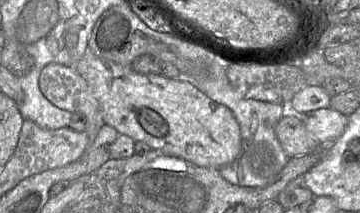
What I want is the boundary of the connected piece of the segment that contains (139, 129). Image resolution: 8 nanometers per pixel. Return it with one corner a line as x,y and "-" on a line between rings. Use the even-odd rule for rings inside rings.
87,47
76,63
76,71
88,82
98,100
106,124
134,141
142,141
151,149
183,159
195,166
212,169
232,163
242,149
239,124
231,110
219,104
183,78
167,78
162,74
142,74
131,66
122,66
103,60

